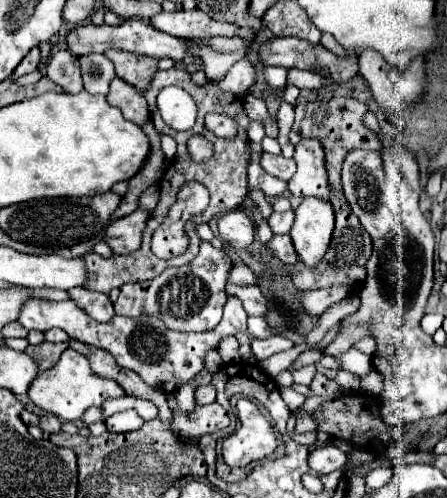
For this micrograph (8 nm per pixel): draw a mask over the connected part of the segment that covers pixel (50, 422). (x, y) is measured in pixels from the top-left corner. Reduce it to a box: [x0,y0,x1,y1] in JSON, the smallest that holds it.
[38,414,60,434]

